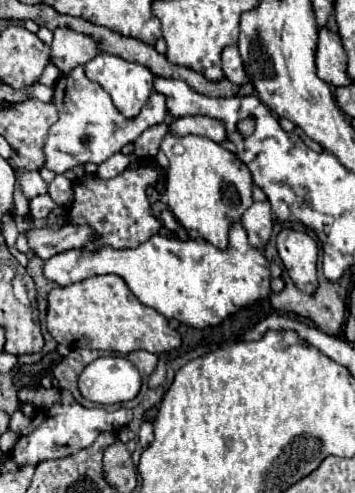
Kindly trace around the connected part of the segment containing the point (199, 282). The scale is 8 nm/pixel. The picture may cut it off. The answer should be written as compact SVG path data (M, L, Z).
M241 222L231 224L229 246L225 250L215 248L203 238L177 240L155 234L145 244L131 250L113 250L105 246L93 254L75 248L55 254L45 262L45 276L59 286L77 284L99 274L121 276L139 302L157 310L167 320L175 318L195 328L217 326L233 312L251 306L271 292L269 260L261 250L249 244Z

